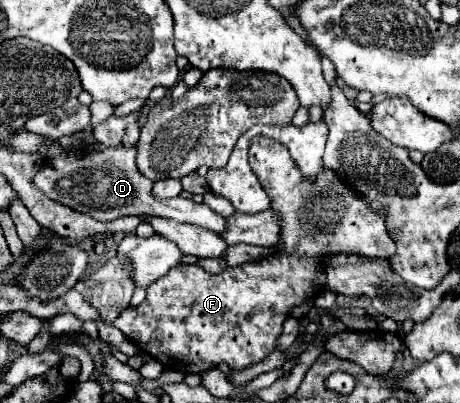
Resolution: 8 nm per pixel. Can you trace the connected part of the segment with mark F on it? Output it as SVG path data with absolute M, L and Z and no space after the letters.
M270 138L252 140L250 166L270 198L270 208L278 212L280 240L274 246L276 252L272 252L268 260L256 260L256 264L240 264L234 268L226 266L218 274L208 274L196 264L178 264L146 288L146 298L138 308L126 308L114 322L130 342L168 370L202 374L220 364L228 364L232 370L244 370L262 362L276 348L282 324L292 314L292 308L312 302L324 292L326 266L332 254L344 252L364 258L388 258L396 252L396 242L390 238L386 228L386 210L374 210L368 200L364 200L356 190L350 190L346 180L340 174L334 174L334 170L324 168L314 176L314 180L306 182L284 144Z

